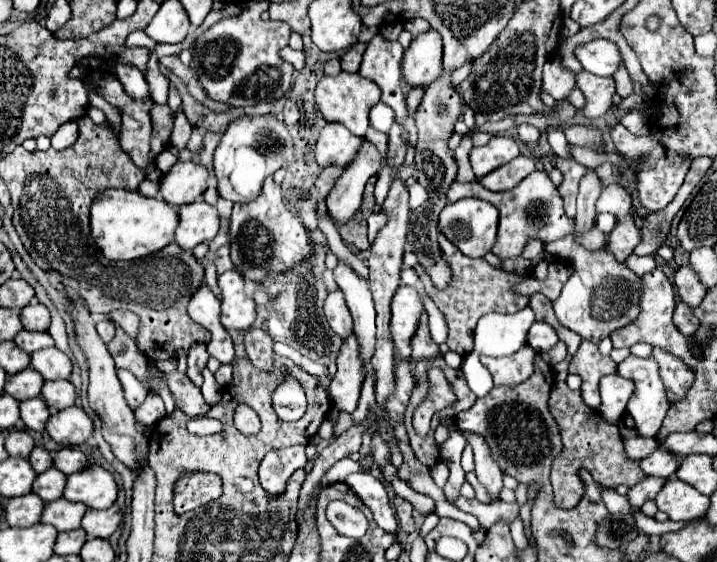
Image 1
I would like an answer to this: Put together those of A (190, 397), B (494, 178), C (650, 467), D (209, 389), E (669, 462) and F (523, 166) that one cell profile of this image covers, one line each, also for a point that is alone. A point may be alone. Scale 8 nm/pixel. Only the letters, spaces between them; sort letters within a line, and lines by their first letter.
A
B F
C E
D

